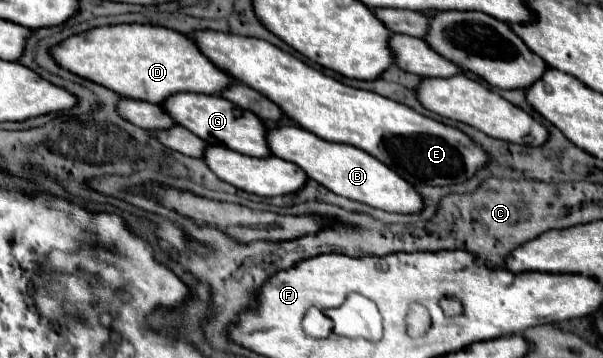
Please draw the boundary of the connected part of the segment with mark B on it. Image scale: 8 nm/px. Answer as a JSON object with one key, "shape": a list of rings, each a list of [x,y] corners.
{"shape":[[[292,125],[268,129],[266,137],[268,137],[266,141],[270,141],[270,153],[274,157],[280,157],[284,161],[298,165],[308,179],[314,179],[316,183],[324,185],[336,195],[342,195],[342,197],[366,203],[370,207],[390,211],[390,213],[418,213],[424,205],[422,197],[414,191],[414,187],[408,181],[404,181],[398,173],[394,173],[384,163],[364,153],[362,149],[324,141],[316,137],[314,133],[308,133],[306,129],[292,127]]]}

